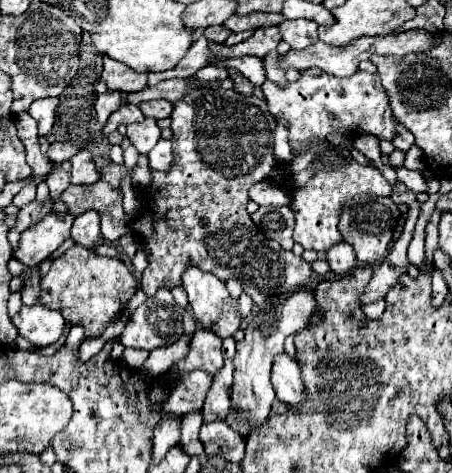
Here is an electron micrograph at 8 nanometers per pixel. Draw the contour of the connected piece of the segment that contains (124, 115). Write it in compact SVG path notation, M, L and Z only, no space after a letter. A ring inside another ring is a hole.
M122 104L116 112L110 114L108 118L108 124L102 128L104 136L114 132L120 124L130 124L130 122L142 122L144 116L142 116L142 110L136 106L136 104Z

